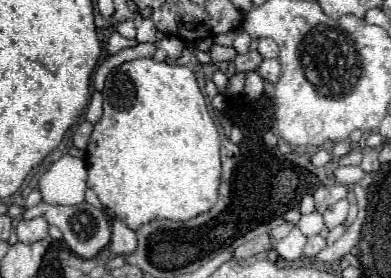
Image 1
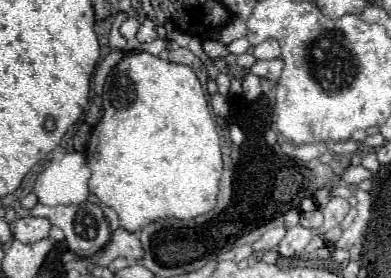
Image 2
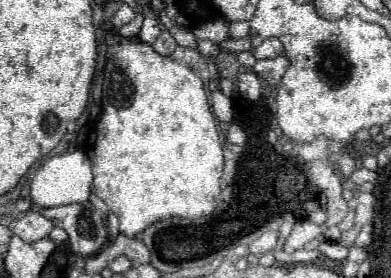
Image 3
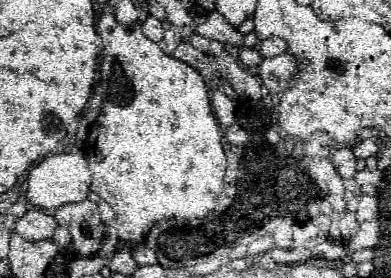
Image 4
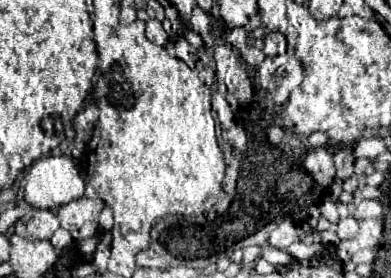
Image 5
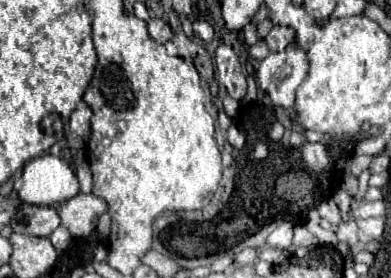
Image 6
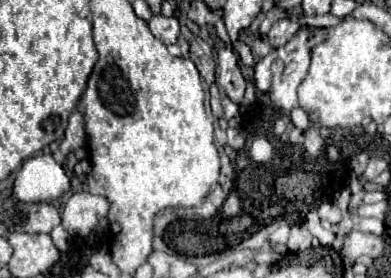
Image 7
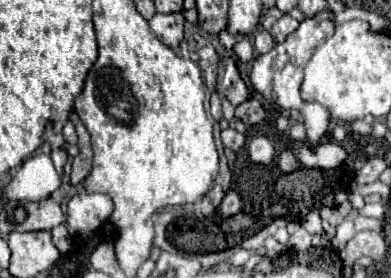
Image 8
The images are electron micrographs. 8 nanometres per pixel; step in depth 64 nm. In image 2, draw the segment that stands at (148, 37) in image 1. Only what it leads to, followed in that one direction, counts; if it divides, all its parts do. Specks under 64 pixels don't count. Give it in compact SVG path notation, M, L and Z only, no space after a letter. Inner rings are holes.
M146 18L146 20L140 24L140 30L138 30L138 34L136 34L136 40L138 40L140 44L144 44L144 42L152 42L152 40L156 40L156 38L158 38L156 24L154 24L150 18Z

